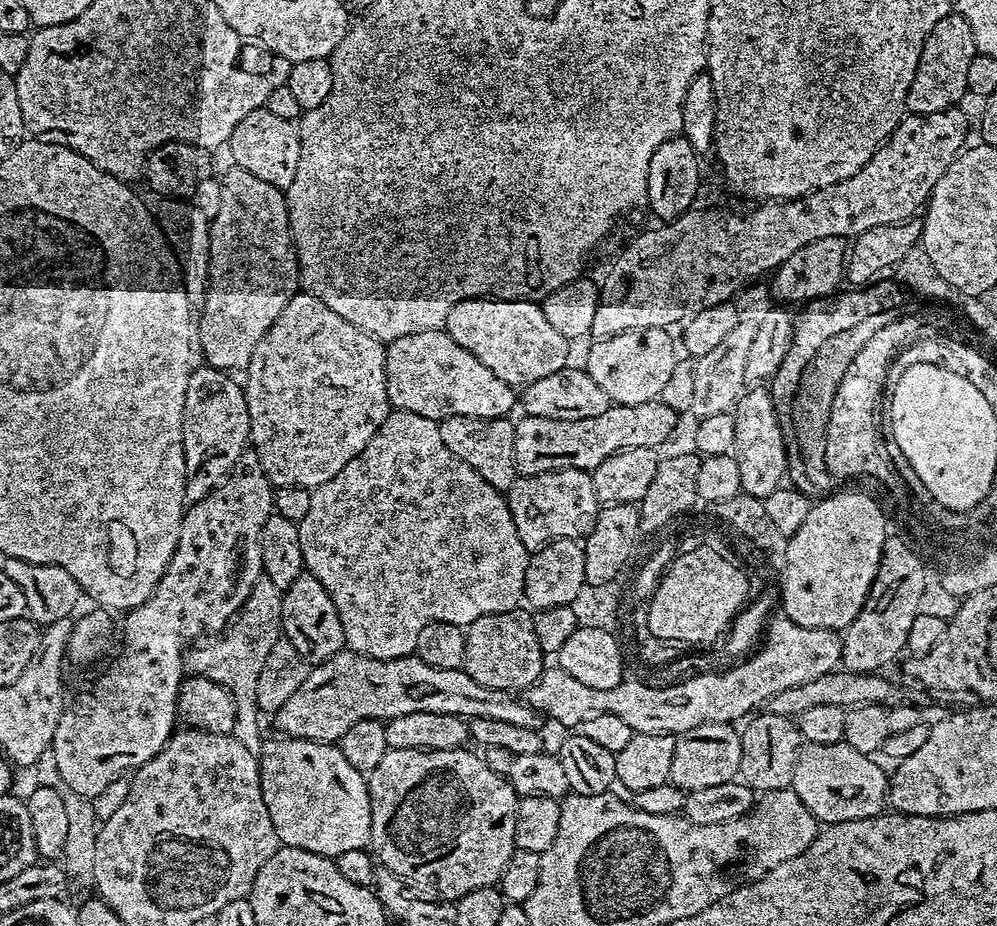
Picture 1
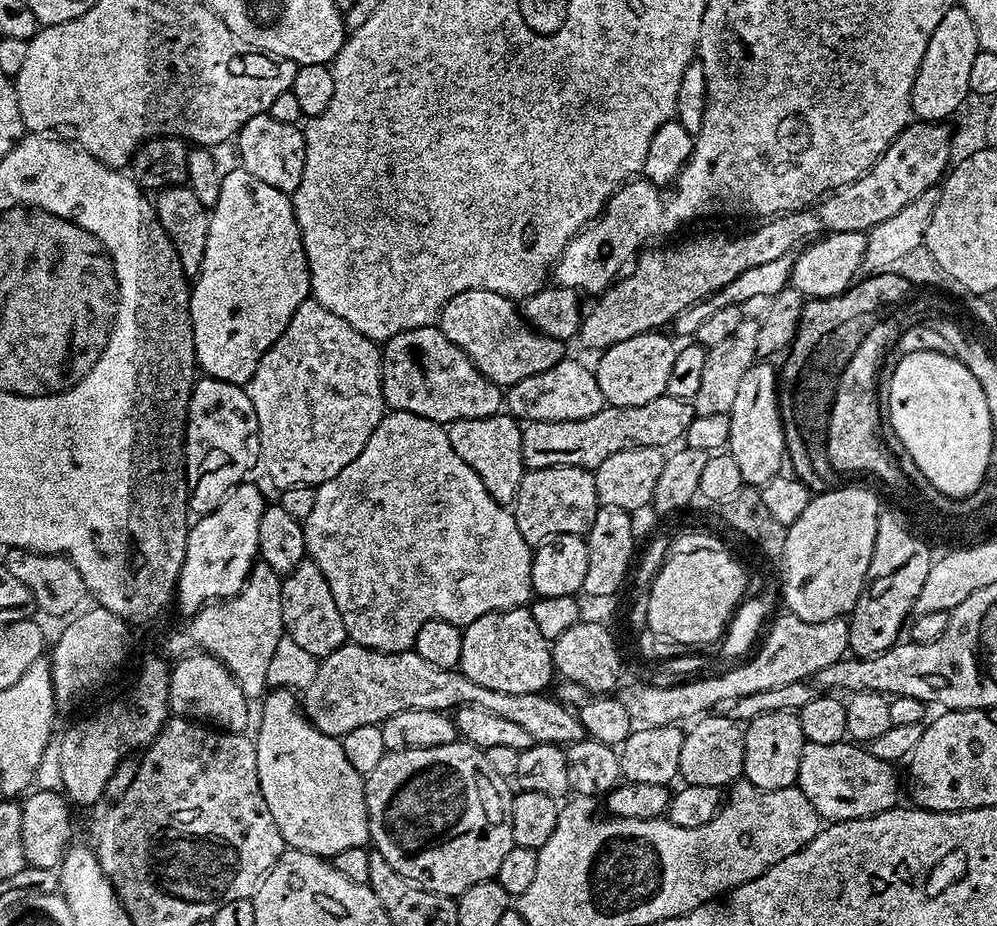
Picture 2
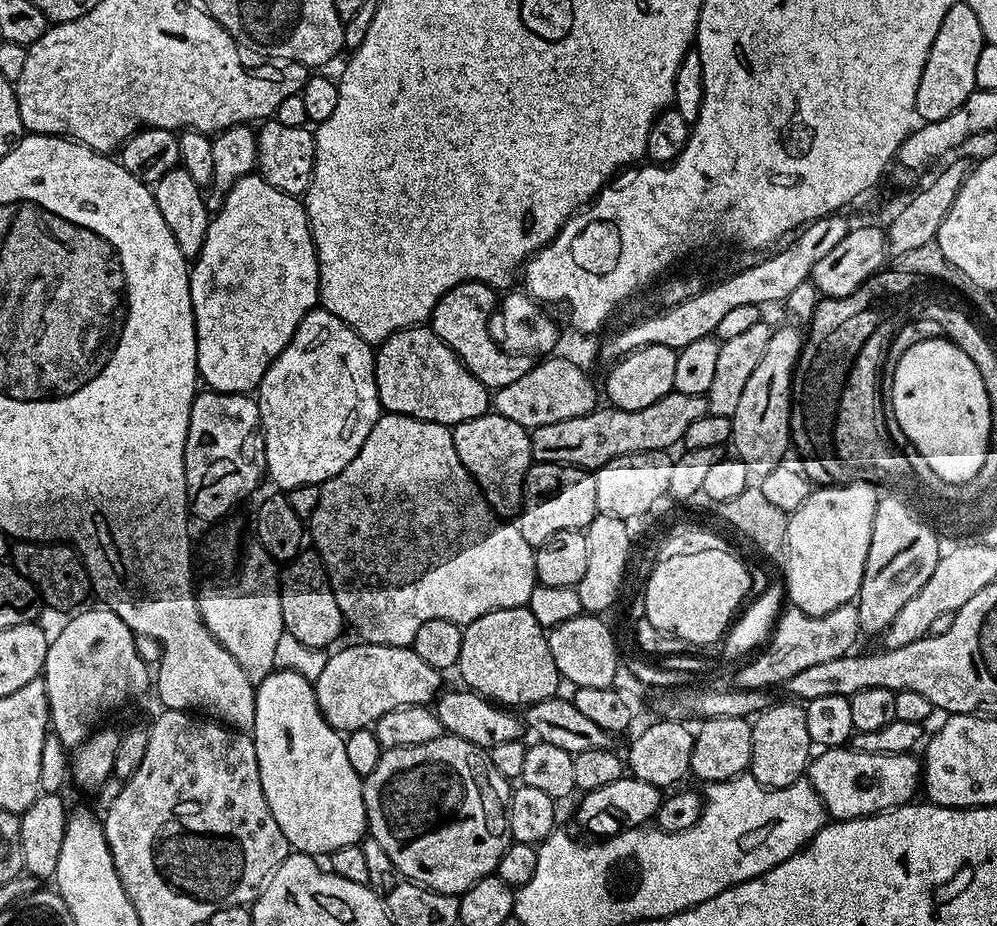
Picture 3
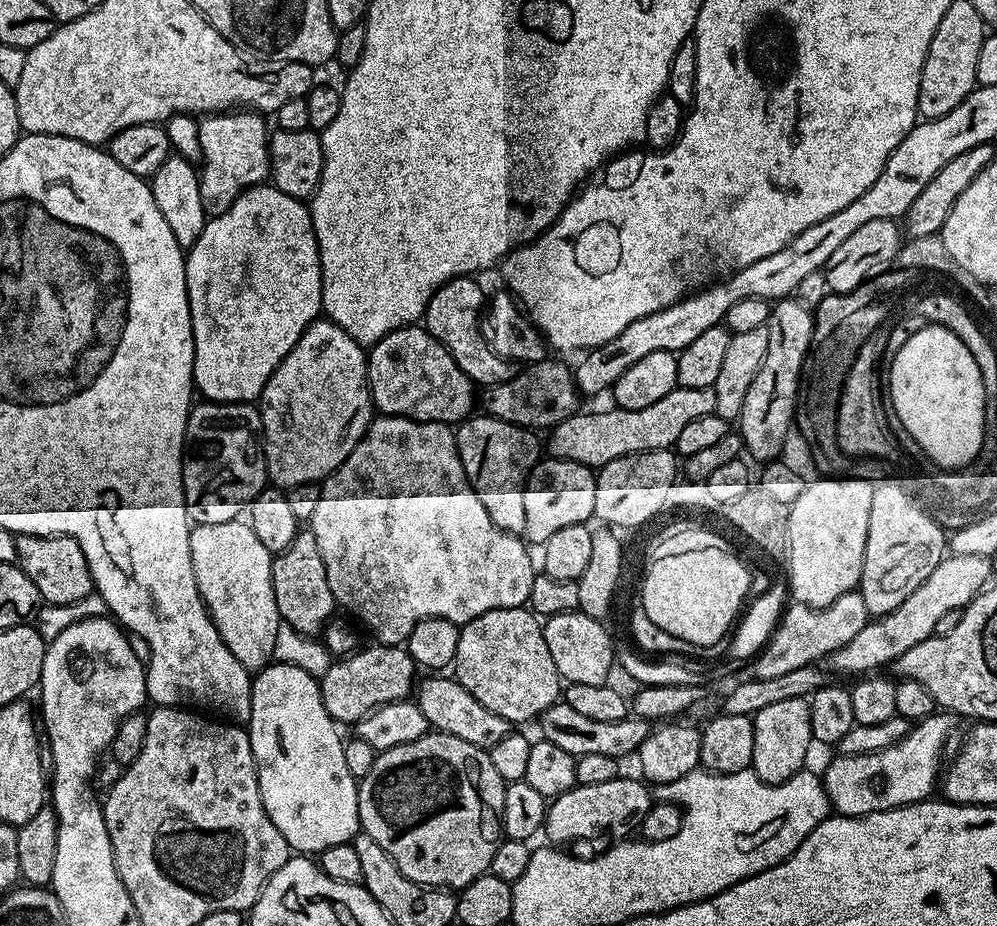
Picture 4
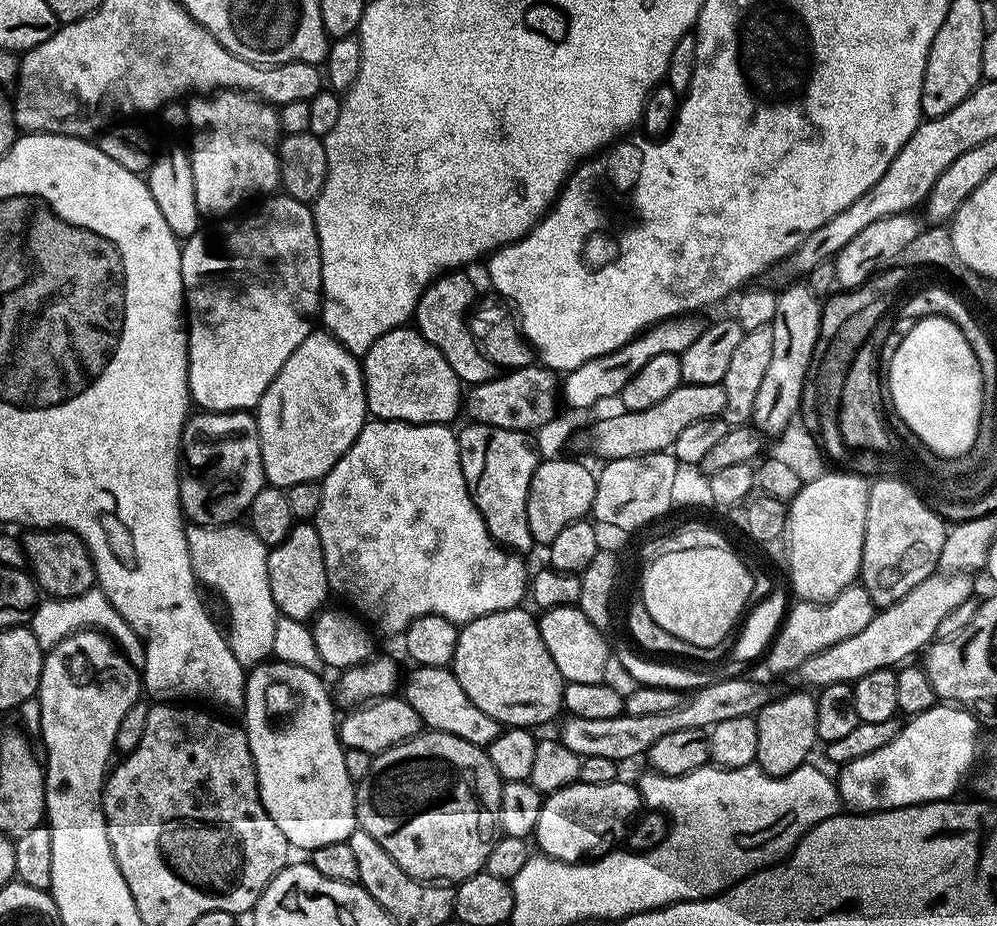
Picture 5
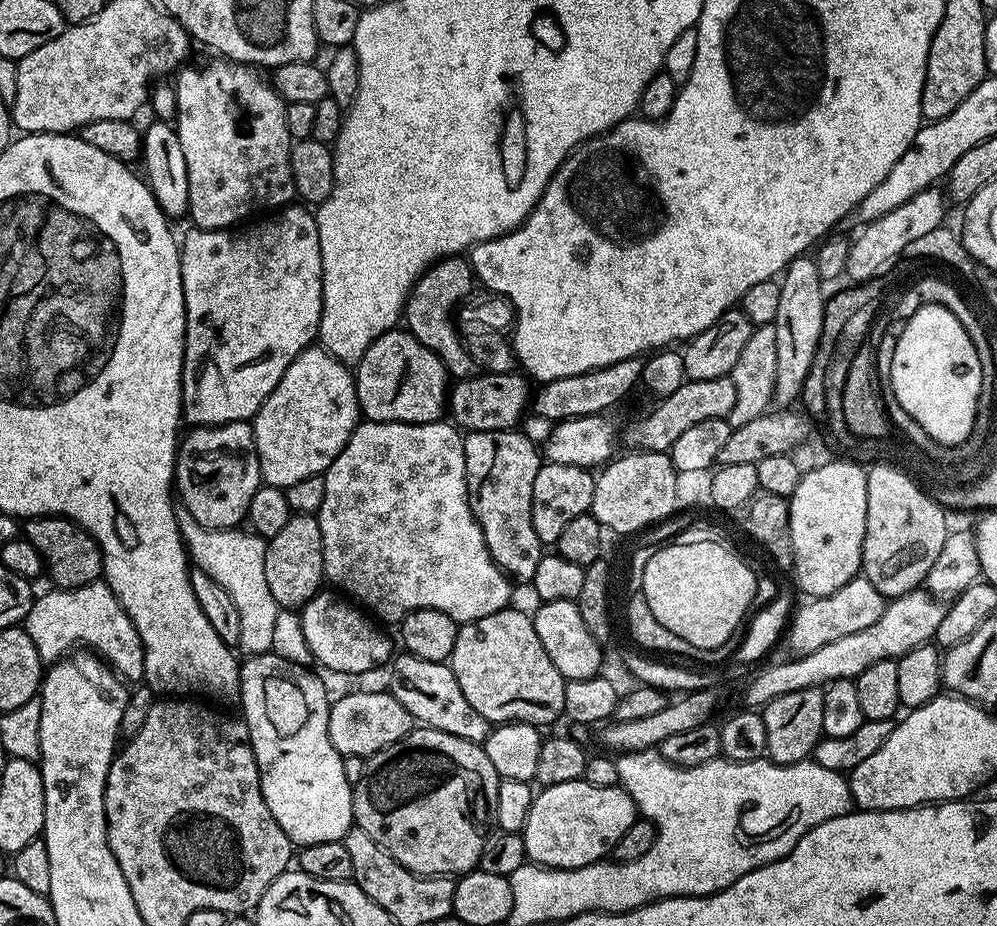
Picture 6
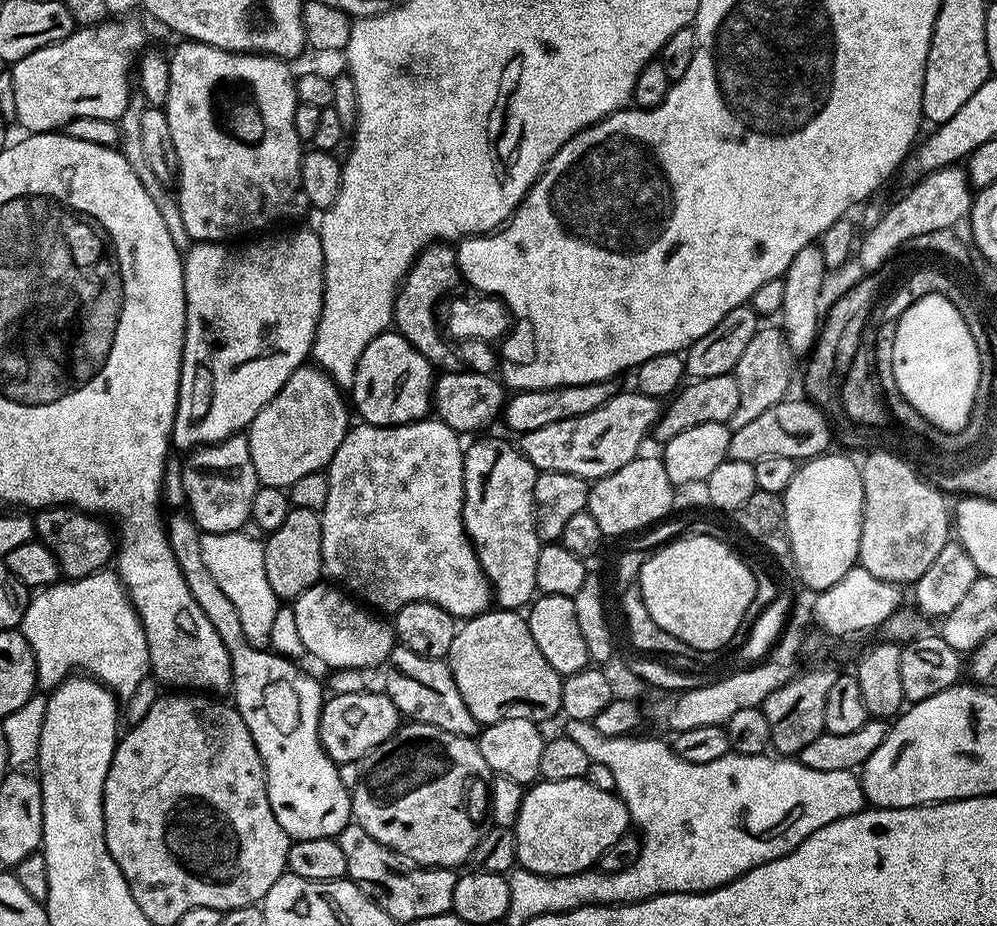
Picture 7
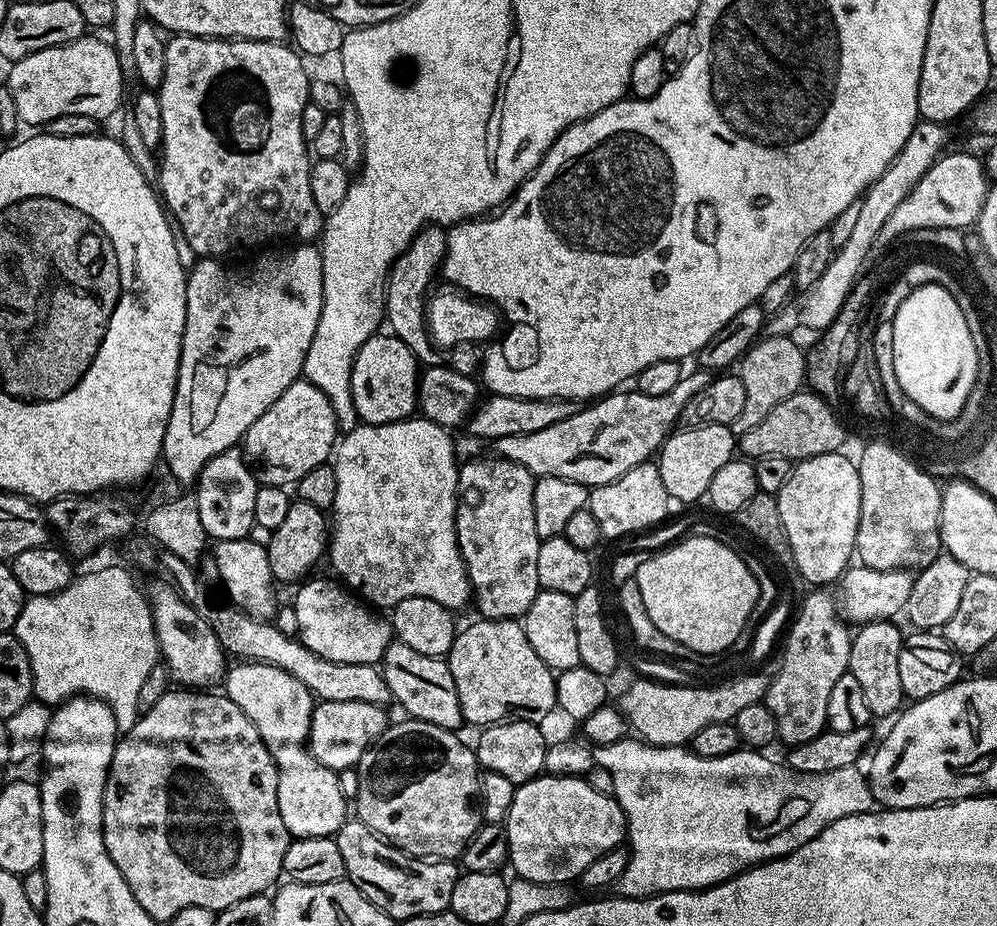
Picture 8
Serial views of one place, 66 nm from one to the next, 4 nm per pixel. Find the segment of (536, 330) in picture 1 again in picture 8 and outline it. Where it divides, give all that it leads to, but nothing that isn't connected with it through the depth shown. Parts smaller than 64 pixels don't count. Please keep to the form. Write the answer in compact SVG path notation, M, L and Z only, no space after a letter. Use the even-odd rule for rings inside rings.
M429 224L406 246L406 250L392 263L388 272L388 282L384 290L384 315L391 335L397 336L416 355L417 361L424 366L440 366L446 356L439 344L432 338L428 329L426 301L433 287L432 279L441 271L444 257L448 255L450 236L439 224Z

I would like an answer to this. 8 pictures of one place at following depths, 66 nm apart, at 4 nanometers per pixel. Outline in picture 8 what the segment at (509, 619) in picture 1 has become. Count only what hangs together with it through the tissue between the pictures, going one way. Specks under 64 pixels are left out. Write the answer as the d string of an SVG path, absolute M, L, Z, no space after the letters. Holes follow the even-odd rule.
M476 618L469 628L457 631L446 659L462 714L469 725L499 724L509 718L540 722L556 708L556 676L534 654L534 646L530 646L530 638L526 638L519 619Z

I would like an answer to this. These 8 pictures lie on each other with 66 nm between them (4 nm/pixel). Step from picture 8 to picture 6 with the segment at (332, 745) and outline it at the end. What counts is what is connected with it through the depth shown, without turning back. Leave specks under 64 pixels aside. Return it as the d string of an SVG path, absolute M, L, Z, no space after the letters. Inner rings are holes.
M391 691L384 692L348 692L331 701L328 710L328 729L330 742L334 742L334 750L345 756L369 757L378 754L386 746L398 742L411 734L414 721L410 710L394 698Z

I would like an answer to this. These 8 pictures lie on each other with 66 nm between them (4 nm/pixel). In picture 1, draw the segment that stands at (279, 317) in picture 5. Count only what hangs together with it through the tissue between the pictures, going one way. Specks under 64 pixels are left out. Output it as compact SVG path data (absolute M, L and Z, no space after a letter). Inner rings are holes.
M235 166L229 167L229 172L225 176L219 177L222 190L222 206L219 207L219 213L216 218L210 221L212 229L210 230L210 278L208 279L208 289L202 301L202 307L198 312L198 348L204 351L207 367L217 368L229 374L236 374L247 369L250 358L254 358L254 350L258 350L258 342L262 342L262 338L266 334L266 330L270 330L270 326L274 326L274 322L278 322L278 316L282 314L282 310L286 310L286 304L290 302L290 298L295 296L300 288L300 263L296 257L296 247L292 241L292 231L290 230L290 222L288 221L288 202L285 193L279 188L270 186L270 182L262 182L262 178L254 178L254 174L249 174L246 170Z

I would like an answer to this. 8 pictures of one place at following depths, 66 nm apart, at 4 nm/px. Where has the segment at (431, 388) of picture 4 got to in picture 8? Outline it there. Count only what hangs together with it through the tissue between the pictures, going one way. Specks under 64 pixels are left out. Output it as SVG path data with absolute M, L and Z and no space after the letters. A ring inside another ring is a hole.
M391 334L371 336L358 350L352 367L352 397L357 417L366 424L409 419L418 408L420 374L416 355L406 342Z

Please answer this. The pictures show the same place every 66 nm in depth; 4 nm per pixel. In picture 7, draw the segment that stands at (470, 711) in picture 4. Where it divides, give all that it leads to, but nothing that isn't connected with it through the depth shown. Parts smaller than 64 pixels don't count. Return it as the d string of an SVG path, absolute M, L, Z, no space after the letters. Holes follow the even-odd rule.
M397 646L388 656L388 663L383 665L383 672L383 691L394 702L394 706L398 706L401 717L418 724L438 726L438 730L450 730L450 734L458 734L459 736L475 737L481 731L482 725L476 721L474 714L470 714L466 702L462 702L462 694L458 690L452 672L444 660L431 660L425 656L414 654L414 650Z

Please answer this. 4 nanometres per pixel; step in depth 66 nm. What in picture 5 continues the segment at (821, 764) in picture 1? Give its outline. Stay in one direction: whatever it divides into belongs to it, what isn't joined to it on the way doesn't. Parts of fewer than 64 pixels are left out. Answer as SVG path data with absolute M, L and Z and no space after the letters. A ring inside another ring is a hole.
M940 702L935 708L911 717L907 723L895 738L882 746L882 750L874 750L874 754L866 754L866 758L854 758L854 762L839 769L840 776L835 777L836 789L840 791L840 803L845 809L856 814L888 812L892 808L931 804L934 800L946 800L957 795L956 787L967 778L968 771L970 776L977 763L976 743L980 740L977 717L966 708Z

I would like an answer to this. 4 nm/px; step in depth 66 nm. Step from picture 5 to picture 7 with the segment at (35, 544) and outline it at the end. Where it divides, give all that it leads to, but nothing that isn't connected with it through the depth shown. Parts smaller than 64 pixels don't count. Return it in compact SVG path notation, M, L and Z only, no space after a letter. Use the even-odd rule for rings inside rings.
M53 506L43 516L44 520L35 521L34 536L47 546L54 558L58 558L61 577L70 580L86 578L105 571L113 563L114 532L101 517L71 506Z

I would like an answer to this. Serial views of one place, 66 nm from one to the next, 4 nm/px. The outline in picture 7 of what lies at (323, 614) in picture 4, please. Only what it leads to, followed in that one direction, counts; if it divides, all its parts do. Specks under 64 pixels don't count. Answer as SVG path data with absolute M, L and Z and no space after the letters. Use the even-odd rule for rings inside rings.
M292 508L286 514L278 530L267 533L263 541L267 581L281 601L291 602L301 596L310 586L321 583L324 563L322 562L322 522L320 513L314 510Z

